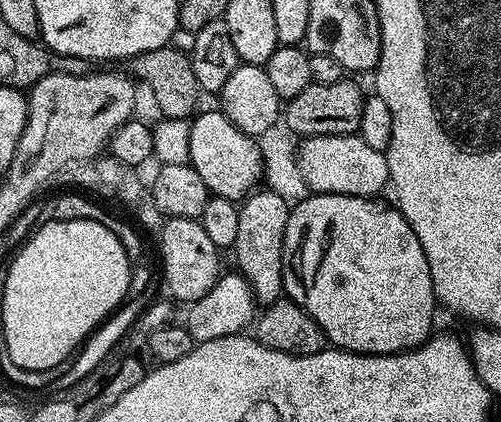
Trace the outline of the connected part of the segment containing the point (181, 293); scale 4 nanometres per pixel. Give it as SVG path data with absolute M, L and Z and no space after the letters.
M168 218L158 233L160 252L164 255L164 284L171 299L191 302L202 299L218 283L222 275L221 253L210 242L206 230L202 230L199 220L190 218Z

